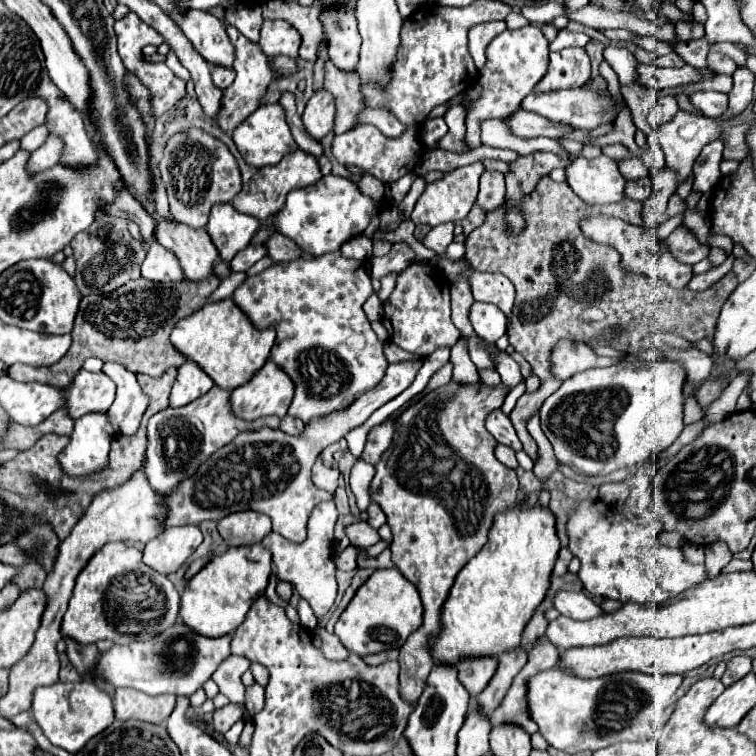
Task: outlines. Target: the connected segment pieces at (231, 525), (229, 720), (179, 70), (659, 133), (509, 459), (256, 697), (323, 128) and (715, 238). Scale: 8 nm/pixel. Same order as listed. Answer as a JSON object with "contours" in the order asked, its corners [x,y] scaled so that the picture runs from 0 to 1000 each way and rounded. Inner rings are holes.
{"contours":[[[[319,676],[295,684],[290,692],[290,705],[300,721],[337,721],[358,705],[358,687],[340,676]]],[[[303,930],[303,933],[292,935],[292,938],[284,938],[284,943],[282,943],[282,959],[284,959],[287,967],[300,970],[306,964],[306,959],[311,954],[316,954],[319,948],[321,948],[321,935],[313,933],[313,930]]],[[[226,67],[221,70],[221,81],[218,81],[218,83],[221,83],[221,89],[224,89],[224,91],[226,91],[226,94],[229,94],[229,97],[237,102],[237,104],[250,107],[250,94],[247,94],[247,91],[245,91],[245,89],[237,83],[237,78],[234,78],[234,75],[231,75]]],[[[896,147],[885,163],[874,163],[874,168],[861,171],[861,179],[866,179],[880,202],[882,218],[896,224],[898,242],[914,231],[917,213],[927,197],[954,176],[948,160],[951,157],[922,155],[911,147]]],[[[657,589],[655,591],[655,604],[665,612],[665,615],[671,615],[671,618],[676,618],[676,620],[681,620],[684,618],[684,607],[681,607],[681,597],[676,594],[676,591],[671,591],[671,589]]],[[[335,906],[327,911],[327,951],[335,951],[351,933],[351,914],[345,906]]],[[[430,118],[417,120],[417,126],[406,134],[403,147],[398,152],[403,173],[414,184],[425,187],[435,173],[440,173],[440,157],[443,157],[440,126]]],[[[938,308],[938,324],[940,327],[956,327],[962,332],[962,337],[967,337],[970,329],[970,319],[962,311],[948,311],[948,308]]]]}

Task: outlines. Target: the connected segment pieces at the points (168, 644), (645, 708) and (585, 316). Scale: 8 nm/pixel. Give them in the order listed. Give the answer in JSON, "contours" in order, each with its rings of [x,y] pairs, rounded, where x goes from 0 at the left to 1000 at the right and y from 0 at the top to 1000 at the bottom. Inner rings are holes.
{"contours":[[[[231,824],[224,835],[205,843],[202,848],[179,848],[173,853],[149,853],[142,864],[134,864],[128,888],[152,911],[155,909],[173,909],[173,911],[202,909],[202,911],[181,911],[181,914],[194,914],[197,919],[213,919],[213,917],[255,919],[287,888],[287,882],[306,866],[303,853],[306,853],[306,840],[274,845],[269,840],[253,837],[250,829]],[[234,848],[242,848],[242,853],[247,853],[247,856],[234,861],[234,856],[239,853]]],[[[737,882],[700,898],[700,943],[713,959],[713,970],[734,991],[750,996],[790,993],[811,983],[861,978],[843,972],[843,956],[864,954],[864,933],[888,933],[901,901],[903,893],[858,896],[843,888],[769,898]]],[[[721,231],[713,237],[705,255],[694,258],[687,269],[689,269],[689,274],[687,274],[689,284],[694,287],[694,300],[689,303],[689,308],[676,306],[673,295],[668,292],[668,271],[663,271],[657,279],[647,279],[642,295],[618,311],[615,340],[626,356],[660,358],[660,361],[671,364],[671,369],[681,377],[684,393],[681,393],[681,406],[679,406],[679,430],[671,438],[673,454],[702,480],[705,493],[716,501],[716,512],[708,520],[694,520],[684,530],[681,541],[676,544],[676,557],[679,557],[679,565],[681,565],[689,586],[692,586],[692,594],[708,610],[710,607],[710,589],[697,570],[697,557],[708,546],[713,546],[713,538],[718,536],[718,530],[742,509],[726,493],[726,467],[739,448],[776,451],[782,443],[790,443],[795,435],[808,433],[808,430],[821,430],[829,435],[829,440],[819,448],[819,454],[811,456],[819,467],[851,467],[851,464],[866,459],[869,440],[874,440],[874,438],[893,440],[909,451],[927,451],[930,446],[943,448],[951,411],[978,372],[975,372],[972,361],[964,361],[935,385],[914,385],[914,382],[893,385],[866,365],[860,365],[857,374],[854,364],[827,358],[821,353],[821,337],[816,329],[784,321],[782,316],[769,311],[766,290],[771,290],[774,284],[784,284],[784,282],[813,284],[835,298],[848,298],[848,269],[840,263],[824,263],[821,269],[798,271],[798,274],[779,274],[774,266],[769,266],[763,261],[763,255],[750,242],[734,242],[726,231]]]]}

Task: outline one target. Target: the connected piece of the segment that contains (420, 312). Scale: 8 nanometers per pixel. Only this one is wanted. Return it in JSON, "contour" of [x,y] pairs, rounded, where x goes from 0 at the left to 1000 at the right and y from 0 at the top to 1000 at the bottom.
{"contour":[[[544,348],[525,366],[520,388],[507,401],[507,422],[515,430],[517,451],[554,472],[567,472],[581,459],[599,459],[610,446],[607,435],[597,425],[594,372],[578,353],[567,351]]]}

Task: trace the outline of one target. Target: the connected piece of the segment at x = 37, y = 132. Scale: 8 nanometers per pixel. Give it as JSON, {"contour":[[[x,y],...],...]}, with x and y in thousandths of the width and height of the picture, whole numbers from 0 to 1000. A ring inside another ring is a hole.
{"contour":[[[52,165],[46,168],[44,173],[38,173],[30,184],[28,184],[28,197],[36,197],[36,200],[46,200],[49,194],[54,194],[60,189],[65,179],[65,171],[60,165]]]}

